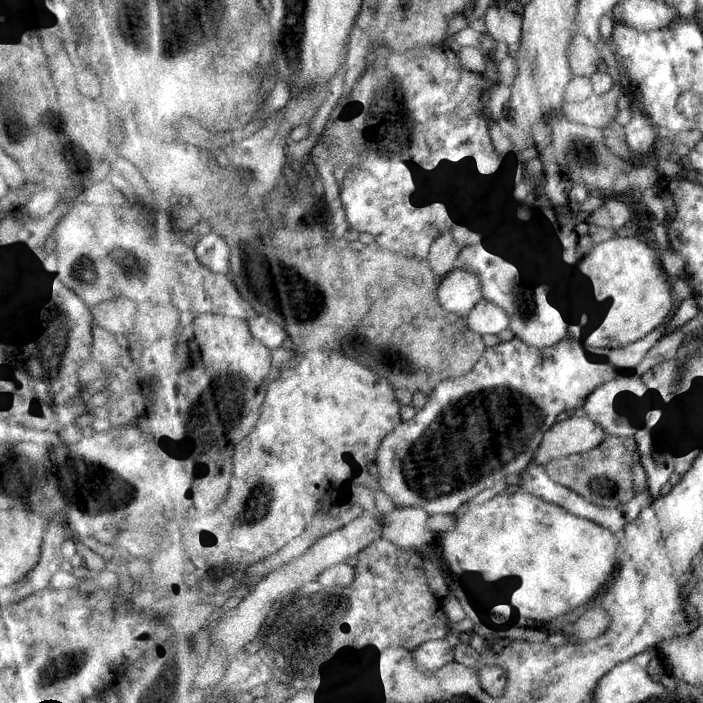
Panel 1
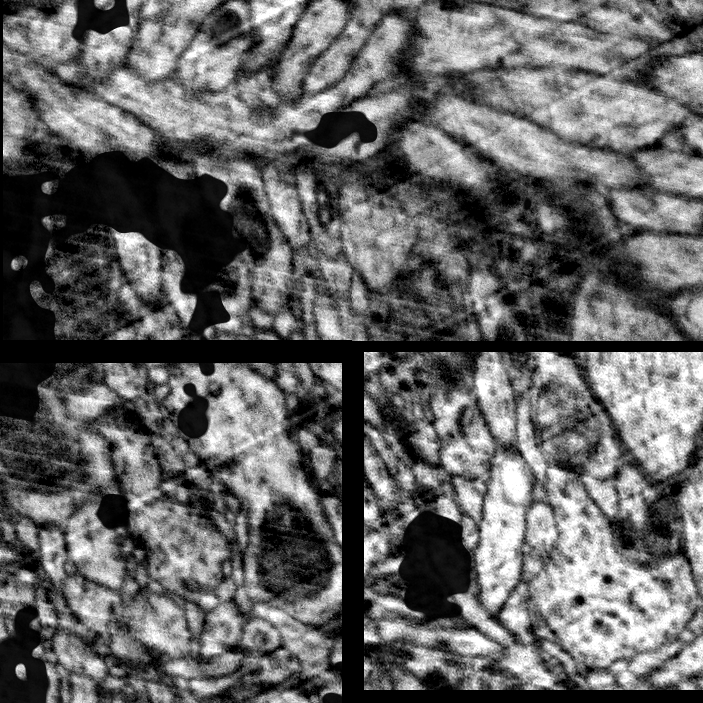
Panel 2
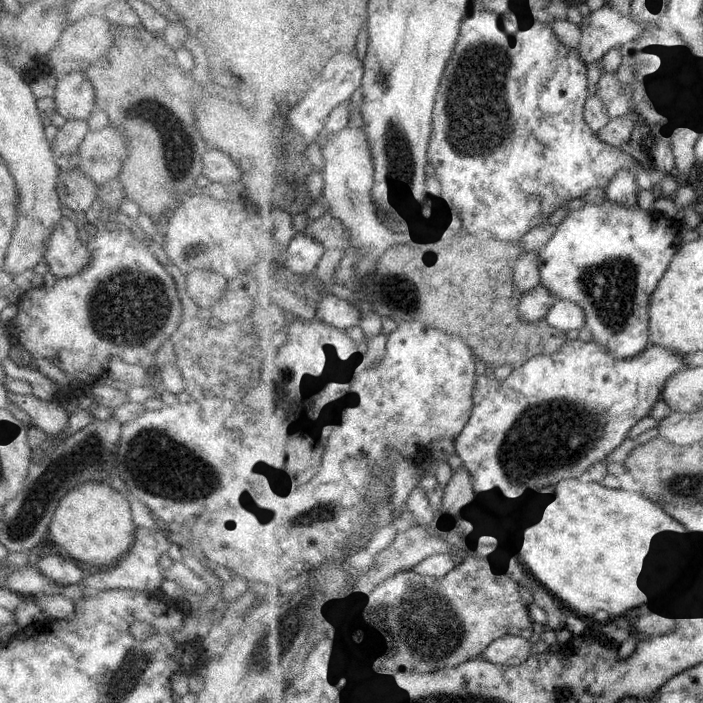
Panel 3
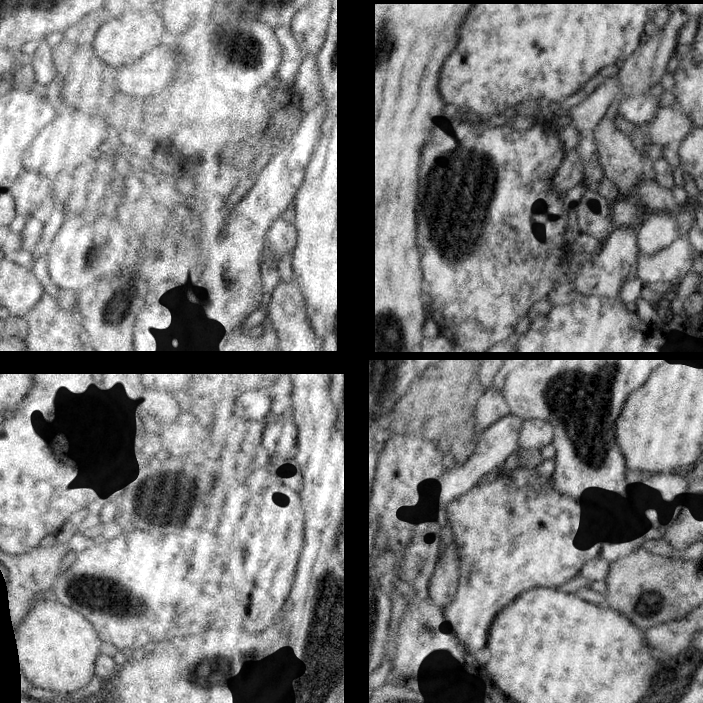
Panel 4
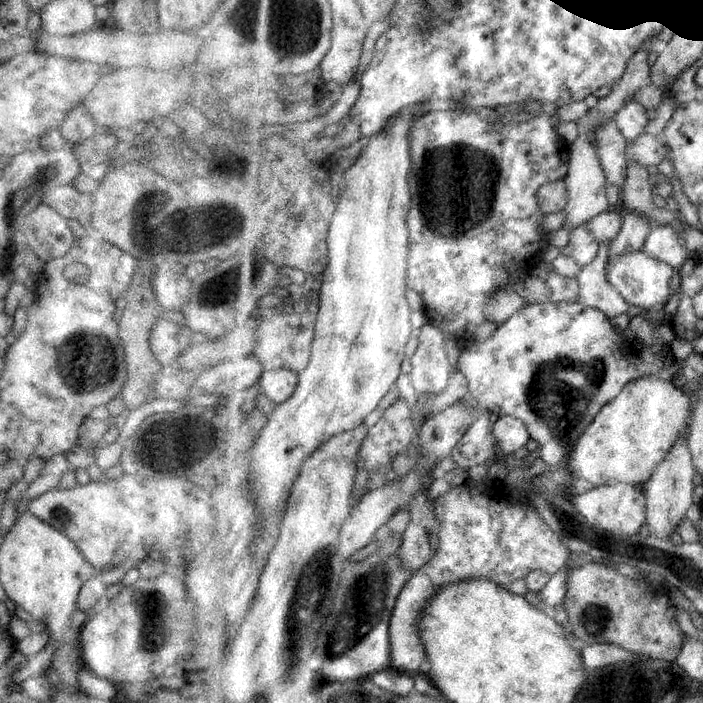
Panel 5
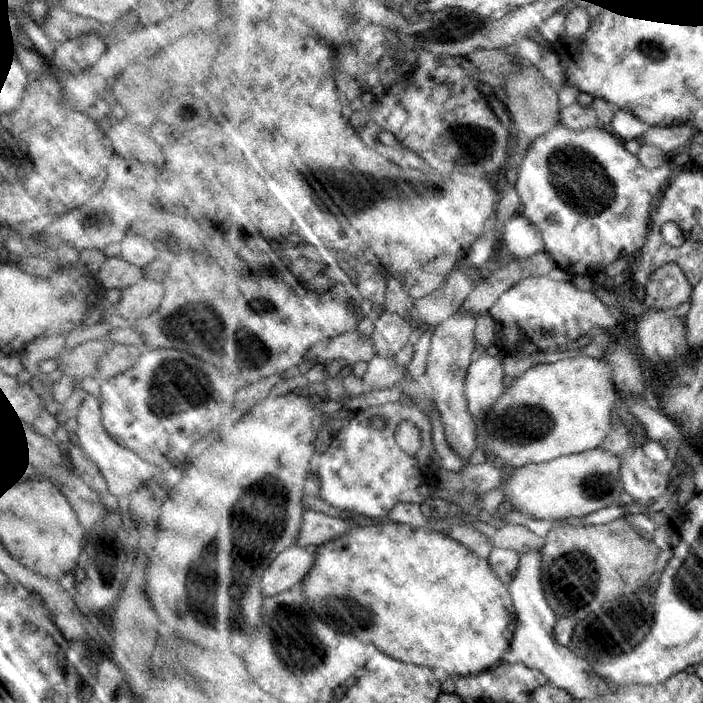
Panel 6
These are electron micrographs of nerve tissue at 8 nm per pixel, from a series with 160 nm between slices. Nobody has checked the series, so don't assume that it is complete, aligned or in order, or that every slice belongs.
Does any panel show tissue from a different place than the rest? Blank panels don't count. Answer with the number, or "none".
2

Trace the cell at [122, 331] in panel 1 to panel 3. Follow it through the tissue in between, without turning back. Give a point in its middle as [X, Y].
[204, 289]

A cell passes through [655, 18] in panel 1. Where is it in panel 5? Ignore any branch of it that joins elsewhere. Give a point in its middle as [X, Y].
[648, 151]

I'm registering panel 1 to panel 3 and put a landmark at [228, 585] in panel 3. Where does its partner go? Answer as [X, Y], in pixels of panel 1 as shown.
[135, 598]

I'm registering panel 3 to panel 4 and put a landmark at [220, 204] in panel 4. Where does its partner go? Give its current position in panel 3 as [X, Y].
[272, 90]

